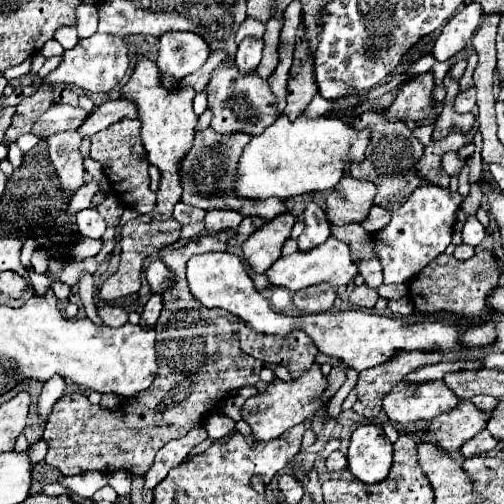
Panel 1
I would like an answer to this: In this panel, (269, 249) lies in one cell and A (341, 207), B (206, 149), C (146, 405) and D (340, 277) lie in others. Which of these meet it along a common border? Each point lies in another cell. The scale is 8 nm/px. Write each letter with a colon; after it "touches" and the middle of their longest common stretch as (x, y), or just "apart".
A: apart
B: touches (276, 216)
C: touches (252, 233)
D: touches (272, 264)

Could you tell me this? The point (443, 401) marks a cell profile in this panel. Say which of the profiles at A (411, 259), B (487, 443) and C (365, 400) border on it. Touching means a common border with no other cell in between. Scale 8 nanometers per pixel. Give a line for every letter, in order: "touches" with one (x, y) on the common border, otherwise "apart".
A: apart
B: apart
C: touches (389, 392)

